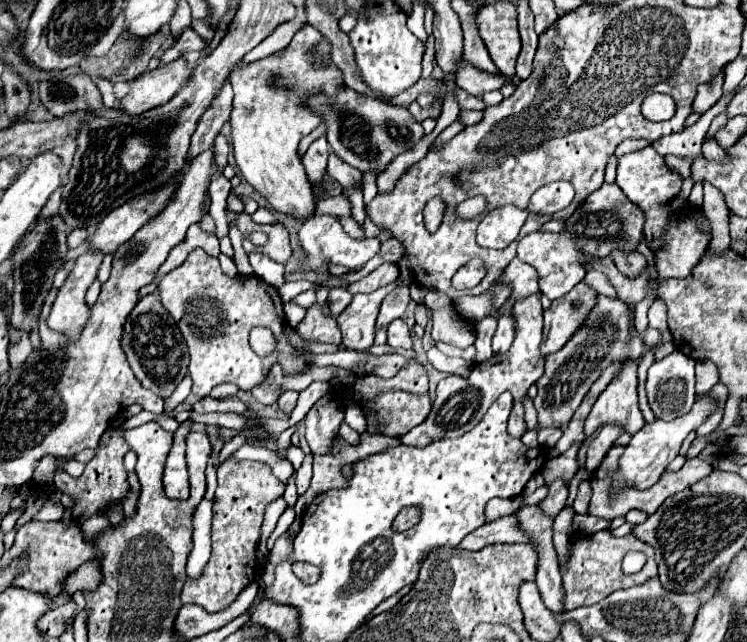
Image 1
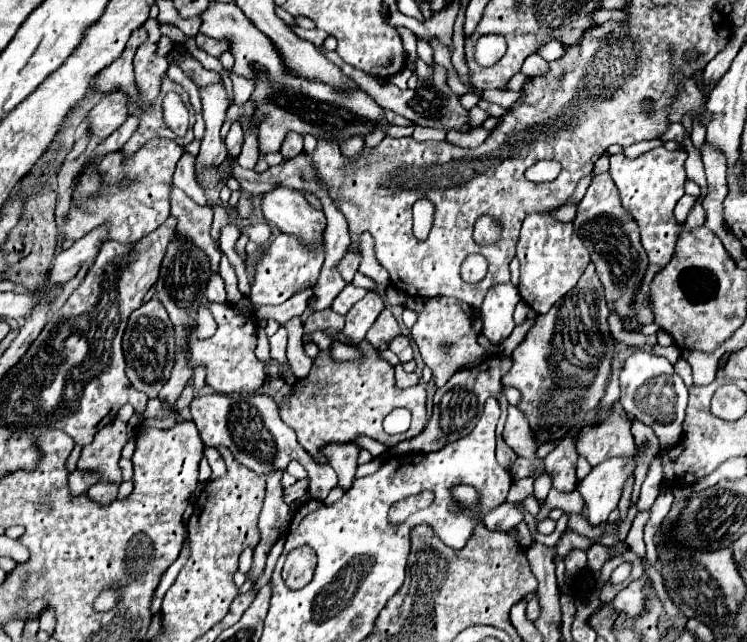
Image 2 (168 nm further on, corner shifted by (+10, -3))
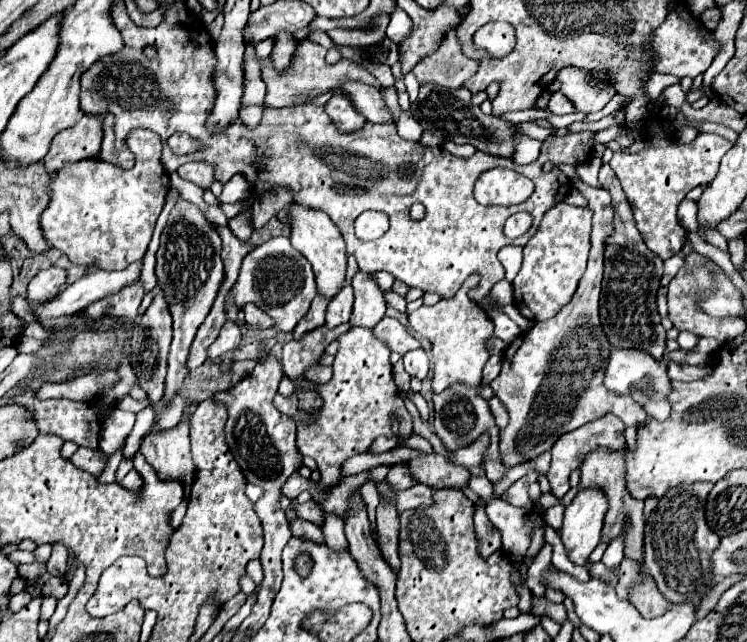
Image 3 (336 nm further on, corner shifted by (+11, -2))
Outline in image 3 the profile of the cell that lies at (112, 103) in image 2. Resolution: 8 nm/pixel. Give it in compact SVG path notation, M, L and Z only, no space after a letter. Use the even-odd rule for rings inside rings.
M83 114L79 122L71 128L59 132L45 156L45 166L49 172L61 170L73 162L93 158L103 140L103 118L95 114Z

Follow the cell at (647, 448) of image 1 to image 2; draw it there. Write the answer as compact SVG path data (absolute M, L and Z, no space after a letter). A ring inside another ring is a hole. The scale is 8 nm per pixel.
M636 455L630 461L606 459L578 483L578 491L588 509L586 521L590 525L602 525L608 521L608 515L618 507L624 481L634 473L634 465Z

